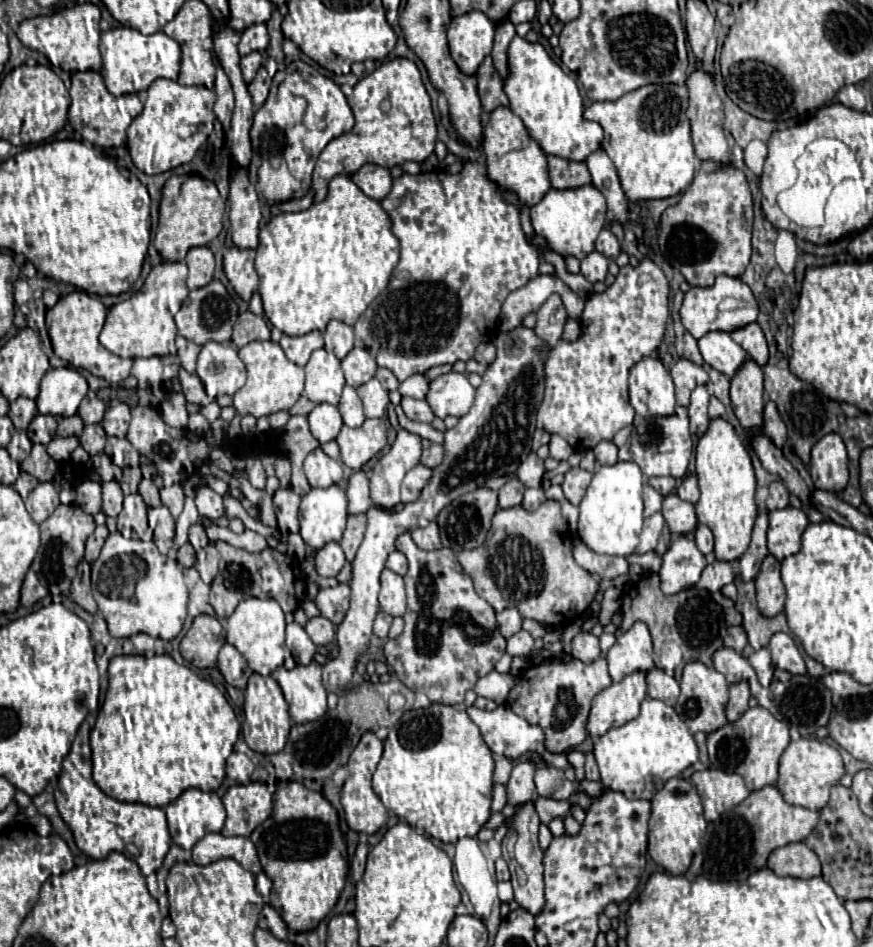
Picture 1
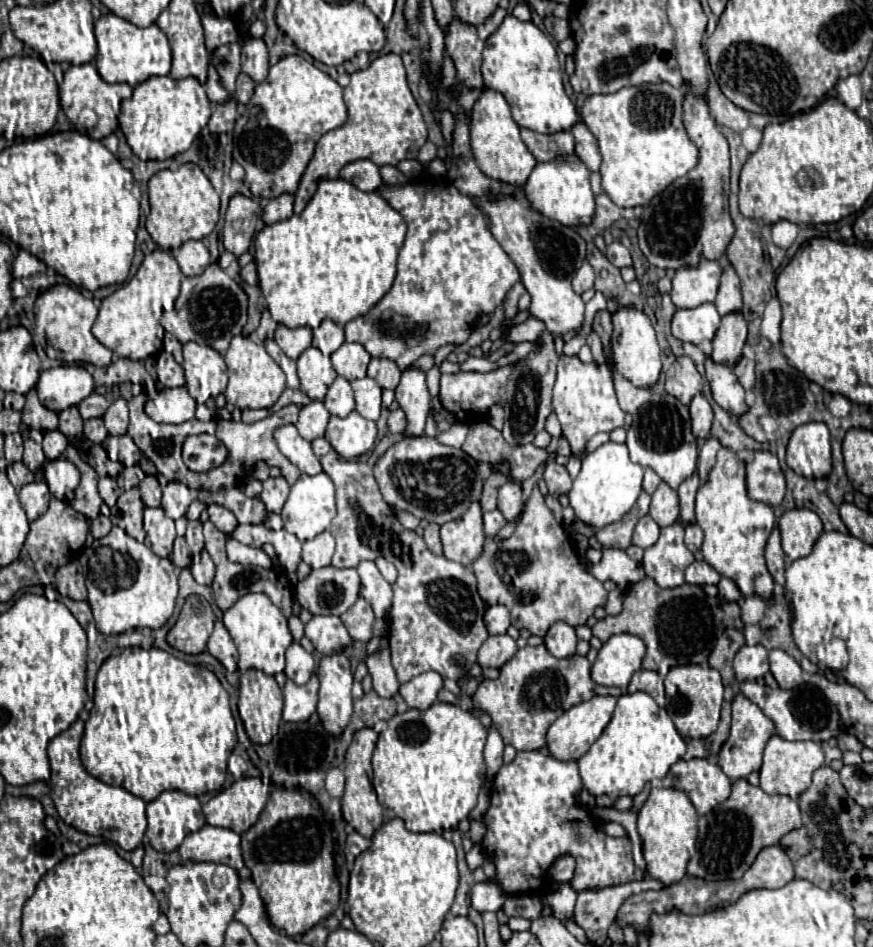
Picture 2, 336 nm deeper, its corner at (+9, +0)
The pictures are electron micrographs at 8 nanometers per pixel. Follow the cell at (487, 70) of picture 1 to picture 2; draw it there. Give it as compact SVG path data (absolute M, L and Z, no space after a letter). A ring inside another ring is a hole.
M453 16L451 24L443 30L445 34L445 54L451 56L457 68L459 84L467 88L483 88L481 78L481 54L485 42L479 40L473 24L465 24Z

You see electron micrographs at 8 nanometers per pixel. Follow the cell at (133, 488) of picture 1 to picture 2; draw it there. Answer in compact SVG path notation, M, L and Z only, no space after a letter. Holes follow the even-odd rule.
M139 466L125 467L121 473L123 478L123 489L130 490L143 480L143 470Z

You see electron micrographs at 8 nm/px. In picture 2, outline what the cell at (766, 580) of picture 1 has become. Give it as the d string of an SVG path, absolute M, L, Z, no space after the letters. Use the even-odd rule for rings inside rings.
M775 528L767 540L765 548L765 558L767 558L767 568L777 584L785 584L785 552L781 548L781 534L779 528Z

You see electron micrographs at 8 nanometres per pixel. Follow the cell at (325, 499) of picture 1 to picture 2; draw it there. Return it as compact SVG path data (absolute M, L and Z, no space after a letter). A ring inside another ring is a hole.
M321 472L317 476L305 476L303 474L291 486L289 498L281 510L285 530L295 534L299 540L311 540L317 534L325 532L329 528L333 516L335 516L335 488L333 488L333 482L329 480L329 476L325 476L325 472Z

